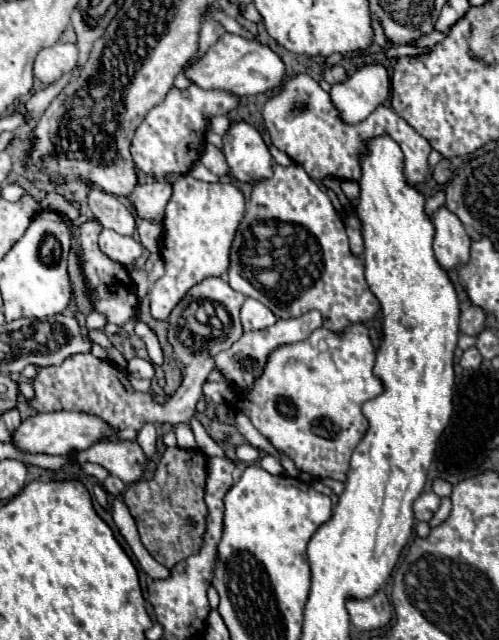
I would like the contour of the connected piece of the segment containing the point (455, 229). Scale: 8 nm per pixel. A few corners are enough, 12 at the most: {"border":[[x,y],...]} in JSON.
{"border":[[444,205],[434,211],[436,261],[456,269],[470,259],[470,235]]}

